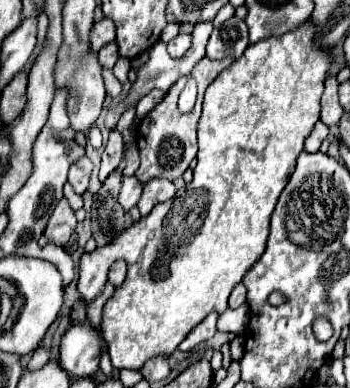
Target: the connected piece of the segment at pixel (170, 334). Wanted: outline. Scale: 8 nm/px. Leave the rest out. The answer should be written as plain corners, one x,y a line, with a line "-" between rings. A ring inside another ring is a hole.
311,21
303,23
301,27
285,33
283,37
269,37
269,39
263,39
255,45
249,45
245,49
245,53
233,61
231,67
227,67
209,87
207,87
207,93
205,93
205,101
203,101
203,111
201,111
201,117
199,117
199,125
197,125
197,131
199,131
199,153
197,153
197,167
193,169
193,181
189,185
183,187
181,193
175,193
175,197
171,197
169,201
165,203
157,203
153,207
153,211
147,215
147,217
141,217
137,223
133,223
131,227
123,229
111,243
107,243
105,247
97,247
95,251
91,253
85,253
81,257
81,267
79,267
79,293
85,301
91,301
95,295
99,295
101,287
105,285
105,273
107,273
107,267
117,261
117,259
123,259
129,267
127,271
127,279
123,281
123,285
119,285
115,289
115,295
105,303
105,309
103,309
103,317
101,317
101,335
107,343
107,349
109,349
109,355
111,355
111,363
115,369
141,369
145,365
145,361
149,361
151,357
169,357
177,345
211,313
223,313
227,309
227,297
233,289
233,285
241,283
243,275
251,269
251,265
263,255
263,249
265,249
265,241
267,241
267,235
269,235
269,217
275,209
275,203
279,199
279,193
283,189
283,185
287,185
291,173
295,171
295,159
299,157
299,153
303,151
303,143
307,139
307,135
311,133
313,125
317,123
319,119
319,99
323,95
323,83
327,79
327,69
331,65
331,59
329,59
329,51
321,51
315,47
315,41
313,41
313,33
315,33
315,25
311,25

